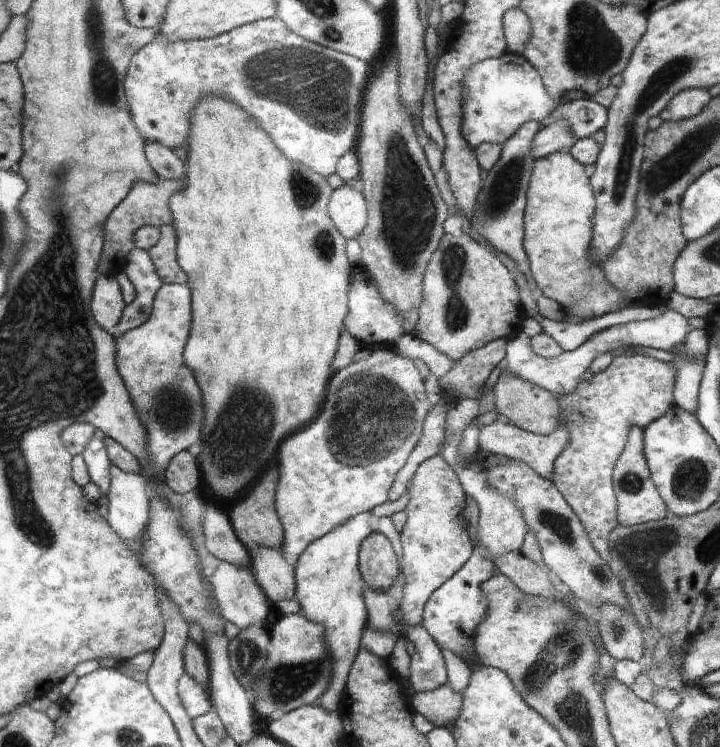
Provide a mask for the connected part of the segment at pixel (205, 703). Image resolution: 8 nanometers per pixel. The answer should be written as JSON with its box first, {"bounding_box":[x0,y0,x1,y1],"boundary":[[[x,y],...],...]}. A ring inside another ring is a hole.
{"bounding_box":[180,673,214,720],"boundary":[[[184,673],[180,681],[180,692],[184,704],[194,720],[214,710],[210,689],[194,678],[192,673]]]}

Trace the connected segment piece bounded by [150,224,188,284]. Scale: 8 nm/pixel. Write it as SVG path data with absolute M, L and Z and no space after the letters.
M172 224L162 227L161 241L150 250L165 283L188 284L188 274L180 266L179 236Z

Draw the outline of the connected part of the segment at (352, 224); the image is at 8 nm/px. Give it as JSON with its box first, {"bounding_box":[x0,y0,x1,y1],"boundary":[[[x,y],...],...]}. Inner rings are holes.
{"bounding_box":[327,185,367,239],"boundary":[[[350,185],[339,186],[332,193],[327,211],[344,238],[355,239],[367,225],[367,201],[362,192]]]}

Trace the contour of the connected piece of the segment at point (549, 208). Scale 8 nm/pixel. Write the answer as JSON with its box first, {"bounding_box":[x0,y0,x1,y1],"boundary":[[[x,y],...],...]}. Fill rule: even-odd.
{"bounding_box":[525,152,627,317],"boundary":[[[556,152],[549,157],[536,159],[532,169],[530,189],[527,193],[525,251],[531,264],[532,278],[538,288],[552,300],[560,303],[568,316],[589,317],[615,313],[627,306],[620,292],[610,286],[600,268],[589,260],[589,246],[594,234],[591,218],[595,214],[594,195],[591,180],[584,174],[584,165],[579,163],[570,153]]]}

